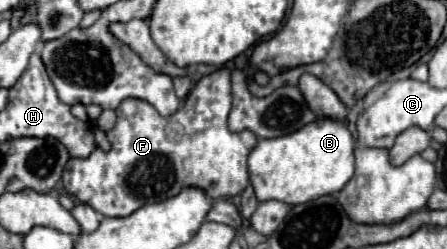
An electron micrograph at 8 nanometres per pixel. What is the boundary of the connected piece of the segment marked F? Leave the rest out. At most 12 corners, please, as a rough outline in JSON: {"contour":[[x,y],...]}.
{"contour":[[225,67],[159,115],[127,99],[63,185],[105,217],[249,185]]}

